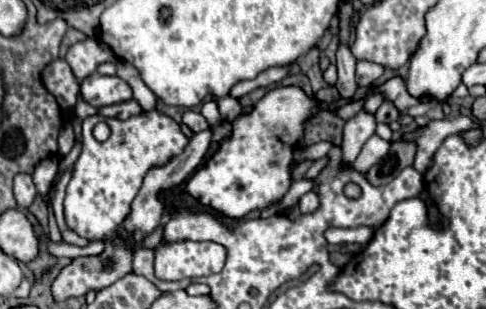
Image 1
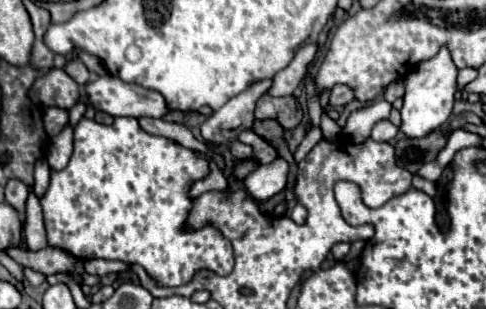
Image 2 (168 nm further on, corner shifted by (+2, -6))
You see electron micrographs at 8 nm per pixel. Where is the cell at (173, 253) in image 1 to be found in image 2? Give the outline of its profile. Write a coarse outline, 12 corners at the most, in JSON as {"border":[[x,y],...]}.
{"border":[[81,119],[41,199],[51,247],[161,287],[233,271],[183,233],[207,161],[137,119]]}

